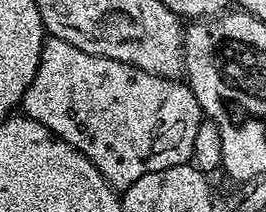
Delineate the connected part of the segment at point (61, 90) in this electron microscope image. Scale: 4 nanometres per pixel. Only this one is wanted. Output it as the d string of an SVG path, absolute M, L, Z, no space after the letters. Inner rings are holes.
M52 36L42 42L40 63L28 91L24 91L20 109L83 153L115 191L132 187L136 179L144 179L152 171L191 164L196 131L200 131L204 120L200 103L185 80L157 77L116 59L88 55L88 51L80 51L80 47L72 47L72 43Z

